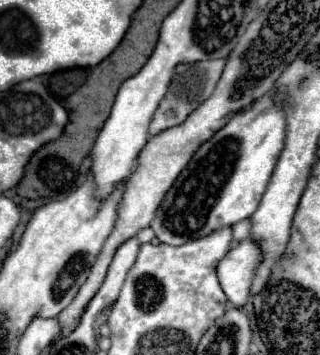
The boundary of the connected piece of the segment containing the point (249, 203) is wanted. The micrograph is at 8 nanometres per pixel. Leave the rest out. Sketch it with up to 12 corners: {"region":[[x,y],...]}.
{"region":[[264,95],[194,153],[150,229],[184,245],[248,219],[282,145]]}

